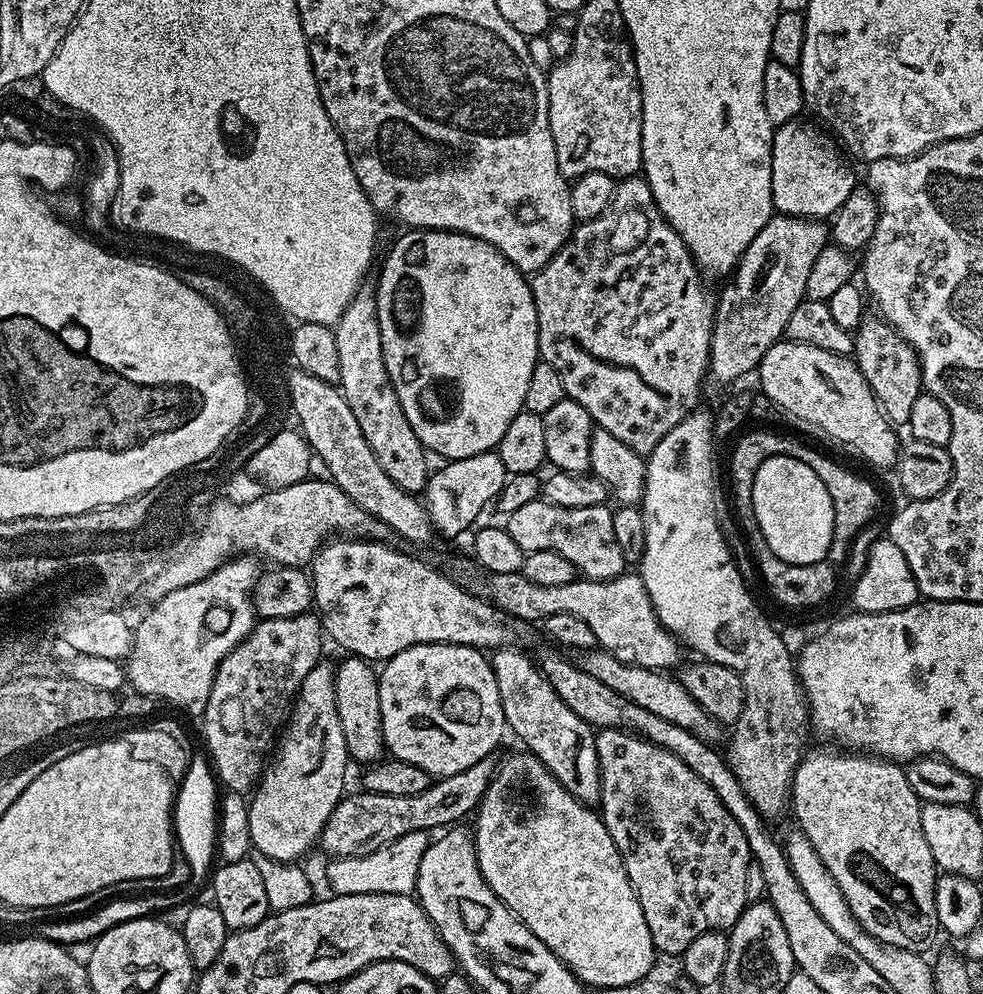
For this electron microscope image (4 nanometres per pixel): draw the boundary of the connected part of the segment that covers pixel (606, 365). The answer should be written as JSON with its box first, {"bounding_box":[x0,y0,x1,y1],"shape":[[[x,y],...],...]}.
{"bounding_box":[530,174,716,454],"shape":[[[637,174],[635,176],[623,177],[617,183],[616,192],[612,195],[612,202],[608,209],[603,212],[598,218],[593,220],[586,220],[577,223],[572,230],[572,236],[562,246],[562,250],[558,250],[558,254],[554,254],[554,258],[550,258],[550,262],[546,267],[540,269],[531,277],[530,283],[532,286],[532,297],[536,303],[536,317],[538,318],[538,346],[540,347],[540,360],[550,362],[550,366],[554,366],[554,370],[558,370],[558,374],[562,378],[562,386],[565,388],[568,384],[576,384],[576,388],[571,388],[567,395],[571,396],[588,396],[588,400],[592,400],[592,410],[594,410],[594,420],[599,427],[605,428],[618,438],[619,442],[624,442],[630,449],[641,454],[647,454],[654,450],[654,446],[658,446],[658,442],[662,442],[662,438],[666,438],[666,434],[670,434],[670,430],[674,430],[674,426],[678,426],[678,422],[682,422],[688,417],[689,412],[697,407],[696,399],[700,396],[700,383],[703,382],[704,376],[706,380],[706,373],[708,369],[708,351],[710,350],[710,342],[712,341],[712,322],[716,318],[716,300],[710,298],[708,300],[708,292],[704,289],[705,277],[702,275],[699,268],[696,267],[696,259],[690,254],[690,250],[686,246],[686,242],[682,242],[680,235],[665,222],[664,215],[656,208],[654,202],[654,194],[650,190],[648,181],[644,179],[643,175]]]}

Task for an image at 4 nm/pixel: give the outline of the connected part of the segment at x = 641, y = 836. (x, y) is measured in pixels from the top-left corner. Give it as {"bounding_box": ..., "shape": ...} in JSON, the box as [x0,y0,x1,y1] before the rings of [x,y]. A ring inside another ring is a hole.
{"bounding_box":[596,728,754,957],"shape":[[[601,728],[596,732],[596,749],[598,750],[598,762],[600,763],[600,803],[599,811],[602,819],[618,854],[624,863],[626,874],[632,883],[632,889],[636,892],[638,902],[642,906],[642,914],[646,914],[646,926],[650,926],[650,938],[654,942],[657,953],[668,956],[683,957],[686,946],[698,938],[698,934],[707,932],[724,932],[731,930],[734,922],[744,913],[750,901],[746,894],[746,874],[748,868],[754,861],[751,851],[748,848],[746,835],[743,834],[742,827],[731,816],[731,812],[726,810],[718,795],[703,781],[698,774],[694,773],[682,760],[662,746],[655,745],[654,742],[644,739],[643,736],[633,736],[630,732],[625,732],[622,728]]]}

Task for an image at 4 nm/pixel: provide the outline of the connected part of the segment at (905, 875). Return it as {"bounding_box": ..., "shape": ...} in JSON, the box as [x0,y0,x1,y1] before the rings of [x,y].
{"bounding_box":[790,750,938,950],"shape":[[[848,750],[836,751],[840,752],[810,753],[811,751],[809,751],[801,759],[792,779],[790,812],[796,815],[796,820],[800,823],[797,824],[799,831],[804,833],[804,837],[808,839],[810,846],[814,846],[814,850],[818,850],[818,858],[822,858],[822,863],[825,864],[826,870],[830,870],[834,882],[838,882],[838,890],[842,890],[842,898],[846,898],[854,918],[858,918],[860,925],[874,938],[878,938],[887,944],[909,950],[923,949],[923,944],[930,943],[932,935],[938,932],[936,911],[934,910],[934,890],[936,889],[938,869],[934,862],[934,854],[930,854],[930,846],[926,846],[926,838],[922,834],[922,818],[920,817],[922,802],[916,797],[914,790],[910,790],[907,771],[899,763],[885,760],[875,754],[853,754]]]}

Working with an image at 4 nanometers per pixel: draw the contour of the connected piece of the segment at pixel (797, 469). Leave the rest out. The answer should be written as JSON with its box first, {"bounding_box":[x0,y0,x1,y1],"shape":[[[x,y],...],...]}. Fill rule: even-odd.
{"bounding_box":[753,456,834,564],"shape":[[[771,456],[754,474],[753,508],[758,526],[770,549],[788,564],[823,561],[834,534],[834,506],[822,479],[798,458]]]}

